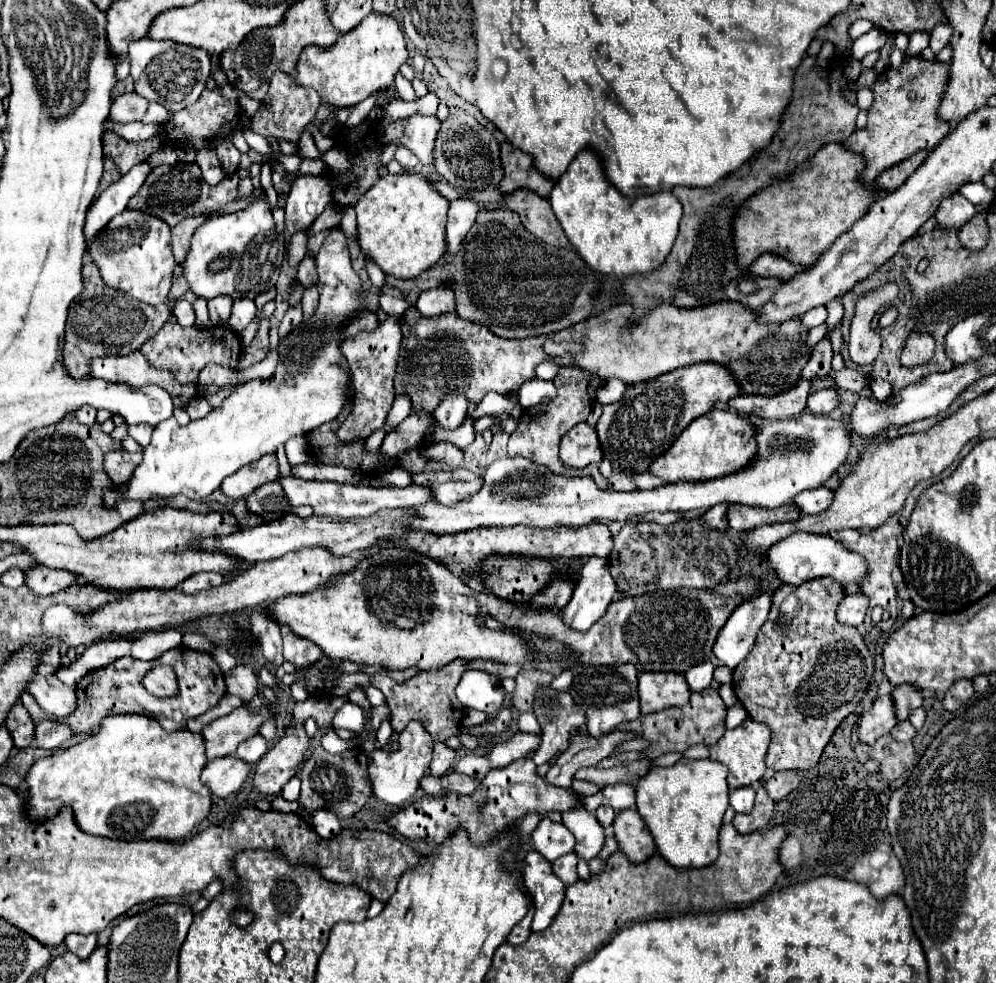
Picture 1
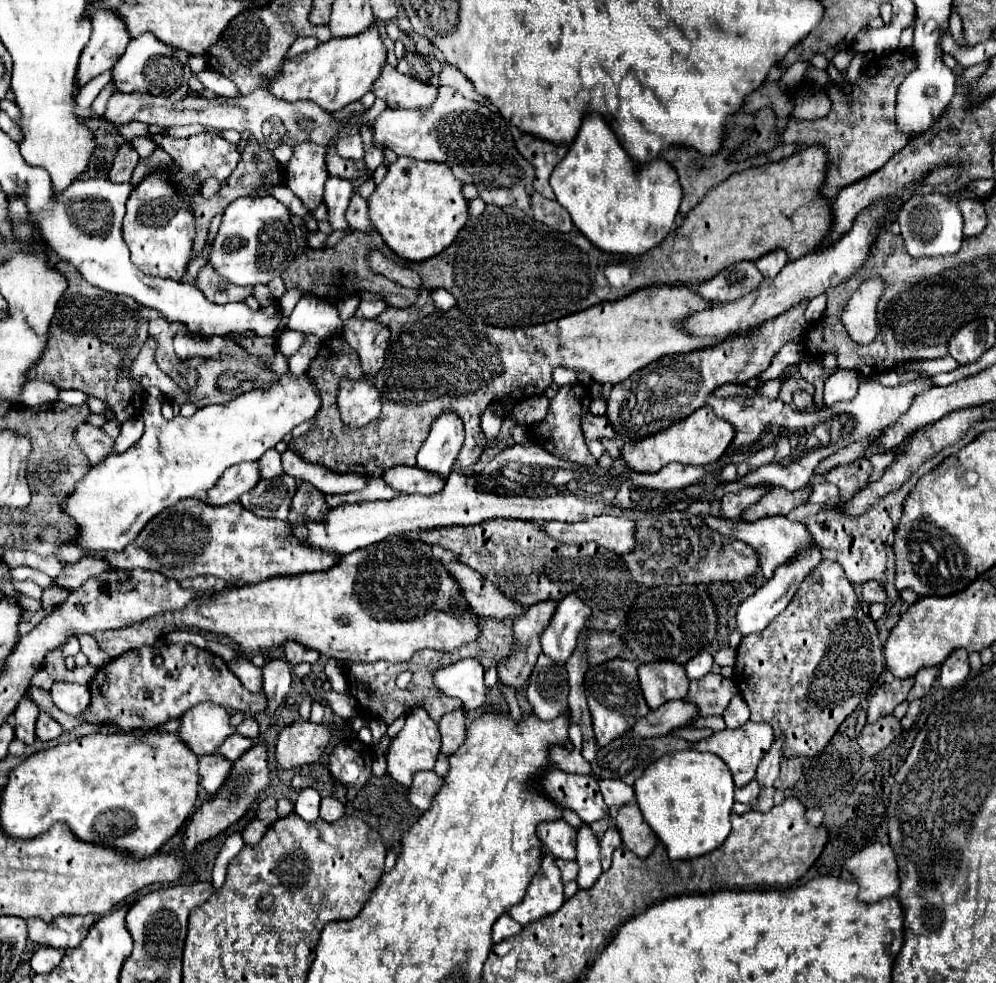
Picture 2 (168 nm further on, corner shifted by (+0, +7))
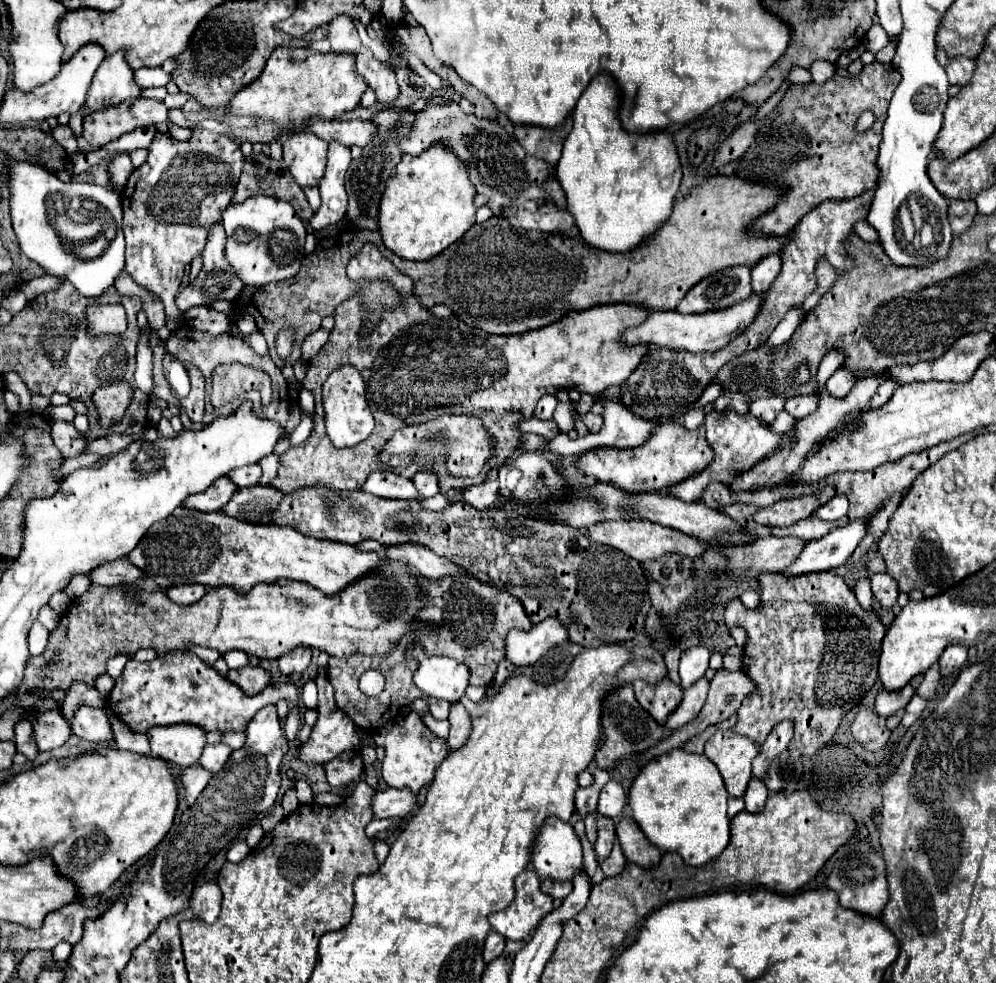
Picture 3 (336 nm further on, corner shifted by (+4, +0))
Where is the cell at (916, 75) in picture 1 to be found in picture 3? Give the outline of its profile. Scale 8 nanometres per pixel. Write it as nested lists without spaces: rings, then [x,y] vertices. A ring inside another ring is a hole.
[[[871,62],[865,64],[859,76],[843,78],[841,74],[833,74],[833,78],[825,84],[793,84],[785,92],[783,100],[779,102],[775,124],[765,124],[759,128],[755,142],[747,148],[747,152],[737,160],[735,164],[735,176],[741,176],[743,180],[755,182],[755,184],[767,184],[777,186],[785,194],[781,196],[779,204],[771,212],[761,214],[751,226],[749,232],[755,236],[785,236],[793,230],[793,226],[815,206],[819,206],[825,200],[845,200],[855,198],[861,192],[869,192],[877,184],[877,148],[881,140],[883,122],[887,116],[889,100],[895,92],[895,86],[901,82],[901,74],[891,64],[879,64]],[[863,110],[873,110],[875,124],[863,134],[855,134],[855,122]]]

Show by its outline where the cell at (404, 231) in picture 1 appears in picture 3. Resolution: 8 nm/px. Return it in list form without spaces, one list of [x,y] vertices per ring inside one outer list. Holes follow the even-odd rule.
[[[433,144],[431,148],[423,150],[417,156],[405,154],[403,160],[397,164],[395,174],[387,180],[387,188],[383,192],[379,204],[379,232],[383,244],[397,256],[405,260],[429,260],[441,254],[449,244],[457,242],[473,224],[475,224],[475,200],[477,190],[469,180],[467,166],[463,160],[441,144]]]

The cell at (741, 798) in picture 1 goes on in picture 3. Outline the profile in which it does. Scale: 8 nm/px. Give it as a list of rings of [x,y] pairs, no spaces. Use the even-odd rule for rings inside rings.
[[[751,778],[749,786],[747,786],[747,792],[745,792],[745,796],[743,796],[745,808],[747,808],[749,812],[761,812],[761,810],[765,808],[767,796],[769,796],[769,790],[765,788],[763,780]]]

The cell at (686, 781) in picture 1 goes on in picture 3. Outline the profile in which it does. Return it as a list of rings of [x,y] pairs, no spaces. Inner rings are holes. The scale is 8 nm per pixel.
[[[675,748],[659,758],[653,758],[641,774],[633,780],[629,790],[629,810],[637,820],[649,842],[657,844],[663,852],[677,852],[689,866],[701,866],[717,858],[729,844],[729,818],[727,818],[727,790],[717,766],[703,754],[689,754],[683,748]]]

